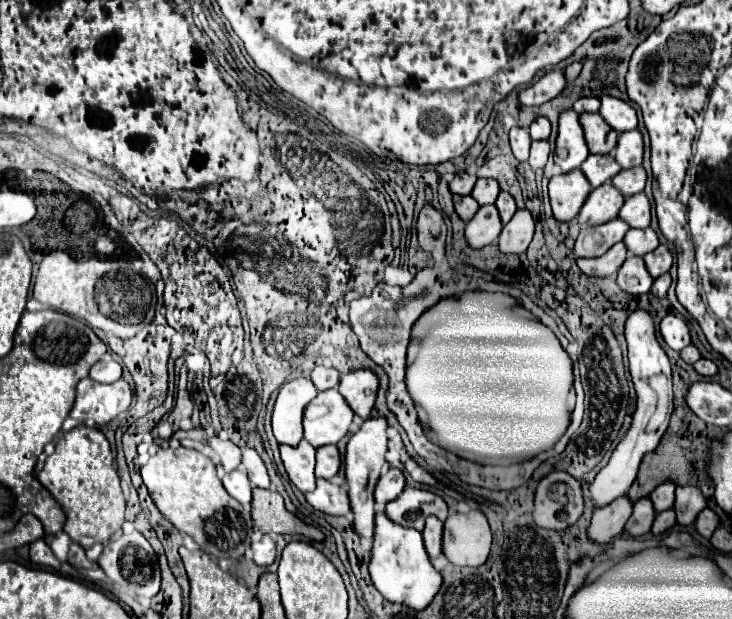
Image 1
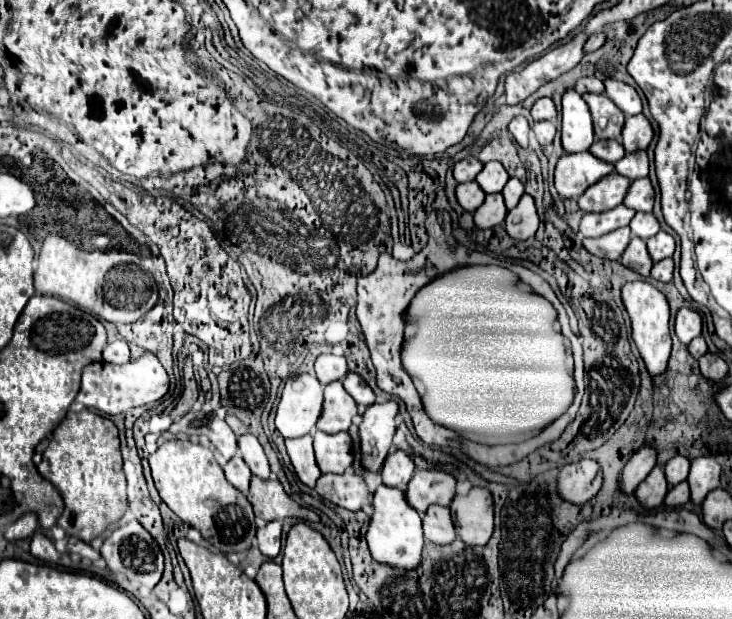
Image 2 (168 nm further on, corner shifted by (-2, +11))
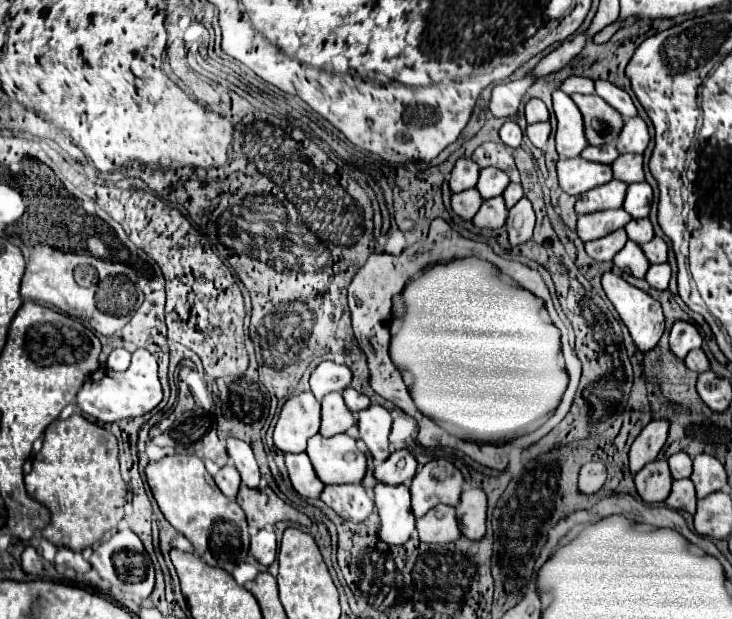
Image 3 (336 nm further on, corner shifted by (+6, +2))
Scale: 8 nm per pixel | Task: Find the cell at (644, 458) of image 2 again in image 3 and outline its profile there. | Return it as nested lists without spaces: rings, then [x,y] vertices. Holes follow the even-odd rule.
[[[651,420],[643,432],[637,436],[637,440],[631,446],[629,452],[629,470],[635,476],[645,464],[657,458],[659,450],[663,448],[663,442],[667,440],[667,422],[663,420]]]

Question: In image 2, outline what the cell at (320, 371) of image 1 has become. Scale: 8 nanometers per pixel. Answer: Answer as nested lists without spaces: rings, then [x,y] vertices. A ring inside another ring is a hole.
[[[319,355],[315,361],[315,375],[323,385],[329,385],[331,381],[343,381],[347,371],[349,369],[347,369],[345,357]]]

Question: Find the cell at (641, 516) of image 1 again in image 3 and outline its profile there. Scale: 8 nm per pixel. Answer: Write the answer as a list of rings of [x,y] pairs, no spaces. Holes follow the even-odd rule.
[[[665,460],[649,462],[641,472],[635,474],[637,494],[645,504],[661,504],[671,490],[671,474]]]

